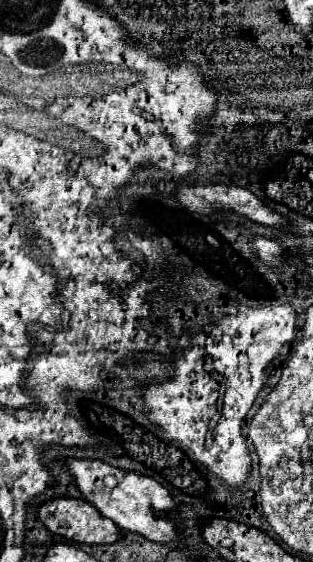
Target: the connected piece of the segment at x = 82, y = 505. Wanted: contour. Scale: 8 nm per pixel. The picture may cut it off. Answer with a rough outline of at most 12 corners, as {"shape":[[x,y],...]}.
{"shape":[[75,498],[41,506],[53,534],[79,544],[113,544],[119,528]]}

